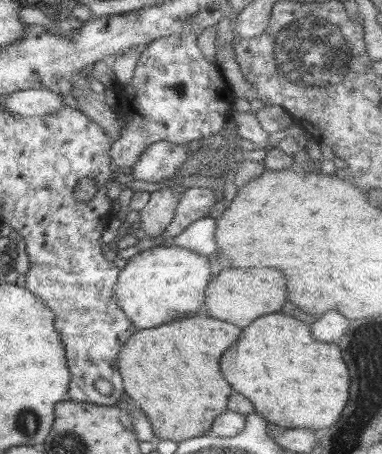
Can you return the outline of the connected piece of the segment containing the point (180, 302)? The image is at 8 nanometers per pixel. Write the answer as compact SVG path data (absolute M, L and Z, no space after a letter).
M159 245L139 251L119 272L113 286L115 301L137 330L153 328L202 312L205 288L212 277L206 256L187 248Z

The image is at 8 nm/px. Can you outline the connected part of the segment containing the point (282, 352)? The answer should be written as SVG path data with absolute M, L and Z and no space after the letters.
M280 312L261 316L259 320L253 320L249 326L245 326L237 342L223 352L219 366L221 374L225 374L225 382L229 382L235 392L245 396L253 404L255 412L263 416L263 420L281 428L291 429L297 426L321 433L321 428L329 428L337 422L347 402L349 376L345 364L341 362L339 348L335 344L319 344L311 340L307 324L289 316L281 316Z

